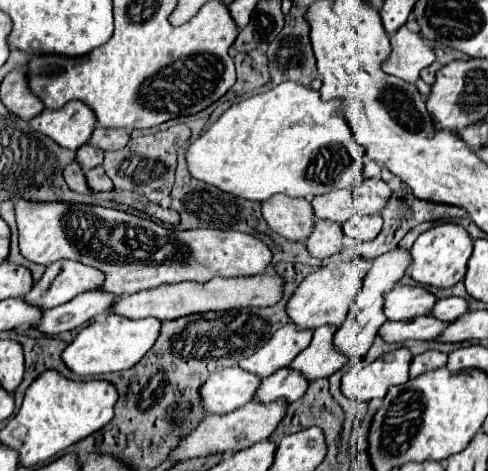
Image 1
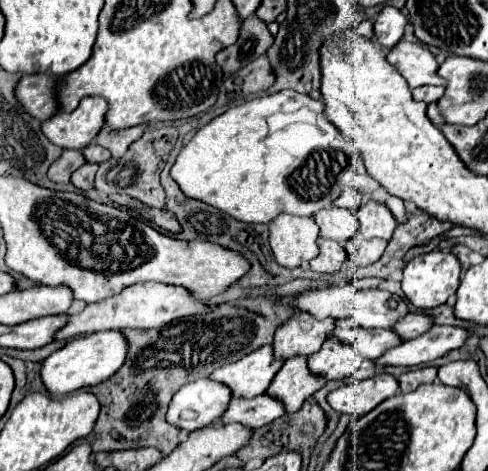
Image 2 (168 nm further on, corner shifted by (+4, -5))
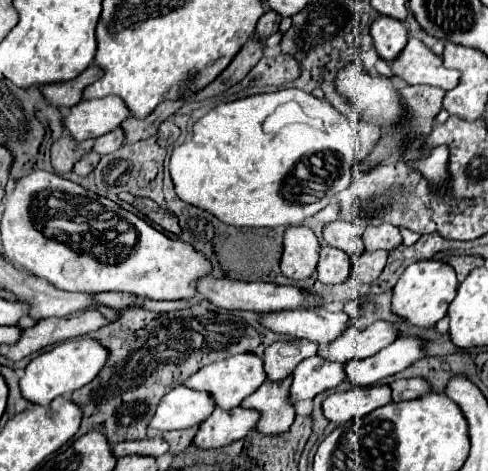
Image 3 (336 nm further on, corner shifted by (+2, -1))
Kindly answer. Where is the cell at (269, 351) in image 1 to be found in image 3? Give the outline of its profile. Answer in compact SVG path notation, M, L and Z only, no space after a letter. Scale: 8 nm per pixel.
M238 354L238 356L230 356L226 360L208 364L204 368L200 368L196 374L192 374L184 384L188 388L194 390L206 390L214 396L216 406L230 410L234 406L242 404L242 398L250 396L254 390L258 390L258 386L266 380L266 372L264 372L264 364L262 358L256 354Z

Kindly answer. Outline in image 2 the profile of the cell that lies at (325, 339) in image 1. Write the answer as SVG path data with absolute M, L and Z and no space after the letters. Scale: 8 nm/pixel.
M290 358L282 364L278 374L272 378L266 394L280 400L284 404L286 414L300 410L302 402L320 390L326 382L310 374L306 368L306 358Z

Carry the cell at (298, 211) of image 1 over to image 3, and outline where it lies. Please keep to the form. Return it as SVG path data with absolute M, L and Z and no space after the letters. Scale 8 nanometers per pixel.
M288 226L284 232L284 250L280 268L286 278L308 278L318 264L320 242L308 226Z

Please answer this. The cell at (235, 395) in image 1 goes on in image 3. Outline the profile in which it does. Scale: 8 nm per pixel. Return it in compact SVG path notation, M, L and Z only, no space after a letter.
M176 386L158 404L150 428L158 434L202 424L214 412L214 398L202 390Z

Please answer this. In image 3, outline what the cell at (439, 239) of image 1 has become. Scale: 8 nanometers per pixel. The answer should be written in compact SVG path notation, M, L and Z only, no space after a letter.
M442 260L414 262L402 272L402 276L398 278L398 282L394 286L392 310L396 314L404 316L410 324L428 328L446 316L448 304L454 300L456 290L458 290L458 280L456 280L456 272L450 264L446 264Z

